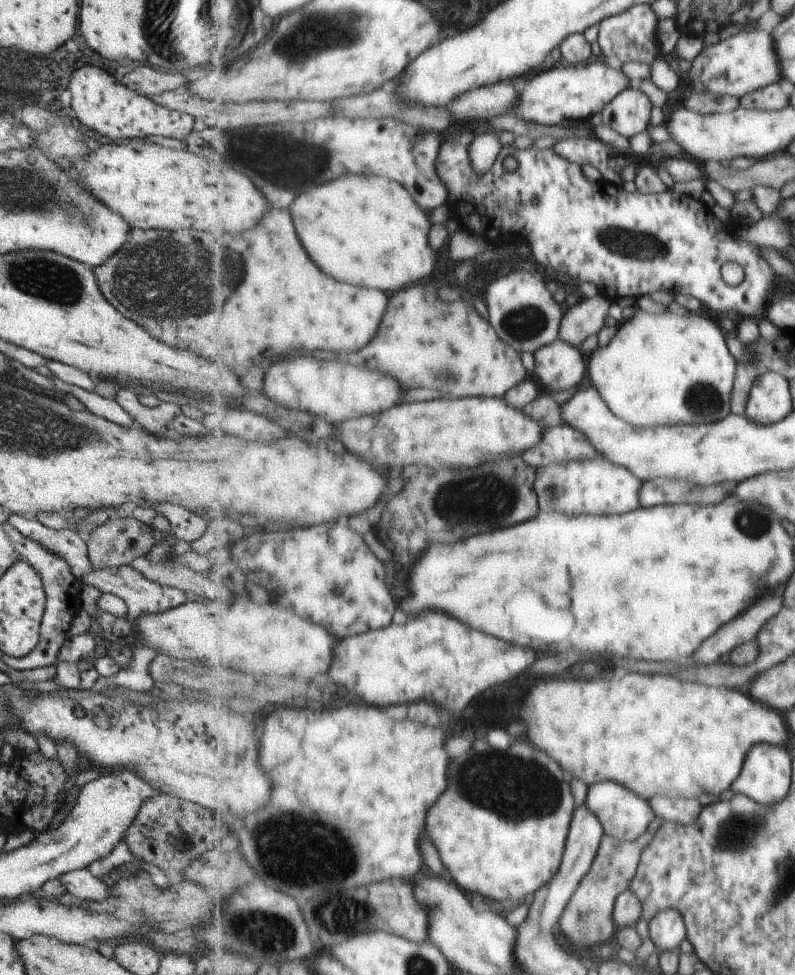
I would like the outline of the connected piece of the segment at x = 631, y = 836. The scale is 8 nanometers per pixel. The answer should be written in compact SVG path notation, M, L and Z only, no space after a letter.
M599 782L593 788L589 788L586 807L591 813L597 815L608 835L627 842L637 840L644 835L656 815L648 801L625 785L619 786L615 782Z

